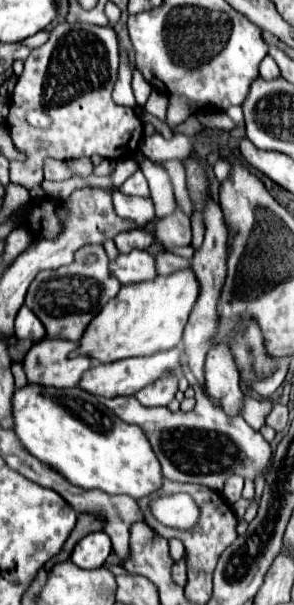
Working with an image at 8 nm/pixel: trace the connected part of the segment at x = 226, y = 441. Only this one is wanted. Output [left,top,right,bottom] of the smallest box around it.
[99,364,271,491]

